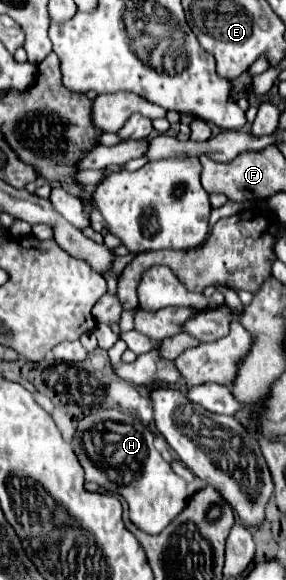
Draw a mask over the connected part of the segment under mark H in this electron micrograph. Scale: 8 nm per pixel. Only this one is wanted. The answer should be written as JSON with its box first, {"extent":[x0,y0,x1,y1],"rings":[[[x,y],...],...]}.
{"extent":[71,409,187,535],"rings":[[[119,409],[89,413],[79,421],[71,445],[85,469],[85,481],[93,481],[121,495],[129,505],[131,523],[141,531],[157,535],[187,505],[185,481],[155,451],[153,433],[135,415]]]}

